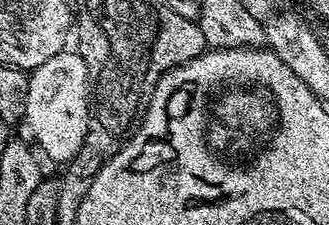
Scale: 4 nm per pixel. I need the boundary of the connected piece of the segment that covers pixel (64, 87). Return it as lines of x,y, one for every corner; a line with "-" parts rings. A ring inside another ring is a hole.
64,49
56,57
33,68
26,98
25,122
30,123
33,142
42,146
41,154
65,165
86,143
86,132
92,122
92,76
81,54

